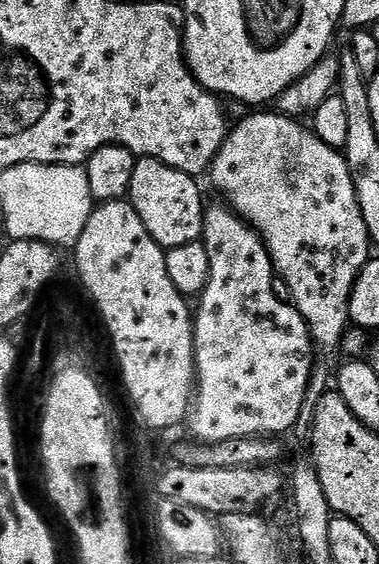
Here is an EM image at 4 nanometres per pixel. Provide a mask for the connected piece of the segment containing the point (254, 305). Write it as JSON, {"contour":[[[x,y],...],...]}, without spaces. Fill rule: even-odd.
{"contour":[[[225,205],[205,208],[201,243],[208,249],[208,285],[203,289],[193,312],[194,374],[196,386],[188,424],[195,440],[219,443],[229,439],[278,437],[293,432],[300,417],[306,392],[311,390],[310,370],[316,360],[316,348],[304,317],[290,303],[272,293],[276,278],[262,238],[236,212]]]}

